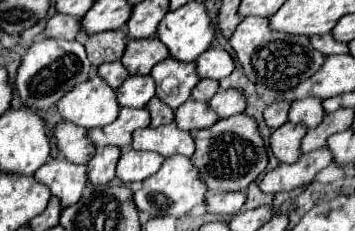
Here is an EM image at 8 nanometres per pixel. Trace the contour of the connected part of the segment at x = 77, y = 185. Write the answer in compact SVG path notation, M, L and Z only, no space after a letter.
M65 158L47 160L37 172L35 178L51 188L51 194L61 200L61 206L73 206L87 184L87 166L65 162Z

